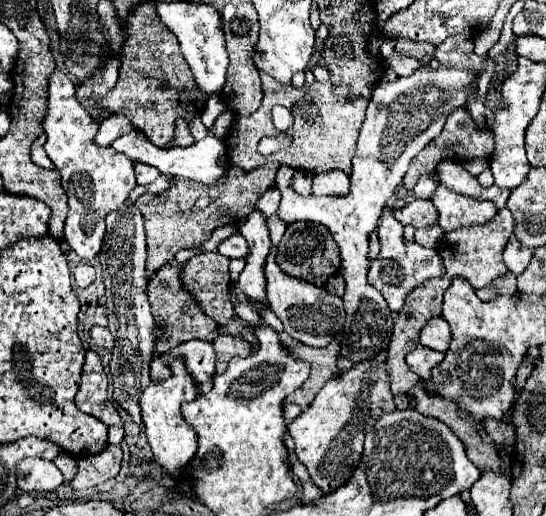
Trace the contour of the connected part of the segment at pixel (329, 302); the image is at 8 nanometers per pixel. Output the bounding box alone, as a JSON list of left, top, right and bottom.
[266,213,344,347]

